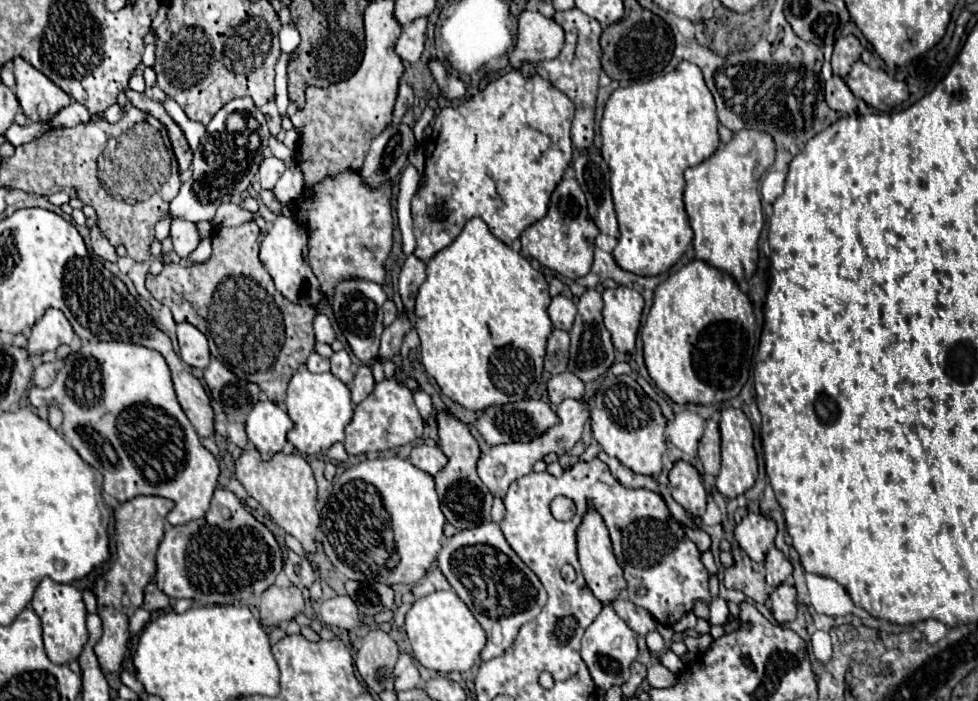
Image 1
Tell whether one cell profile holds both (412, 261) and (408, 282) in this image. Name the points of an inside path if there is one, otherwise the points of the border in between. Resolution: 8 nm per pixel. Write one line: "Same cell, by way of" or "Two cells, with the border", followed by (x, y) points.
Same cell, by way of (409, 272)

